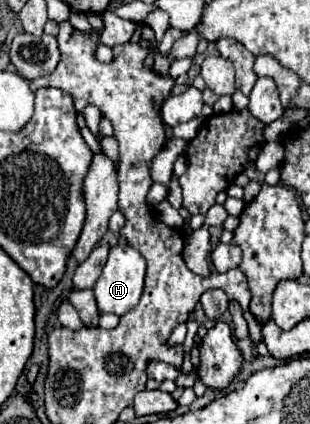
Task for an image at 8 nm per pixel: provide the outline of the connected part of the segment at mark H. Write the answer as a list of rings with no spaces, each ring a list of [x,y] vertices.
[[[124,245],[112,247],[108,261],[102,269],[102,275],[98,277],[98,281],[94,285],[94,297],[98,301],[100,313],[124,315],[126,311],[130,311],[140,301],[140,295],[144,289],[144,277],[146,277],[146,261],[138,251],[134,251],[128,245],[126,247]]]

